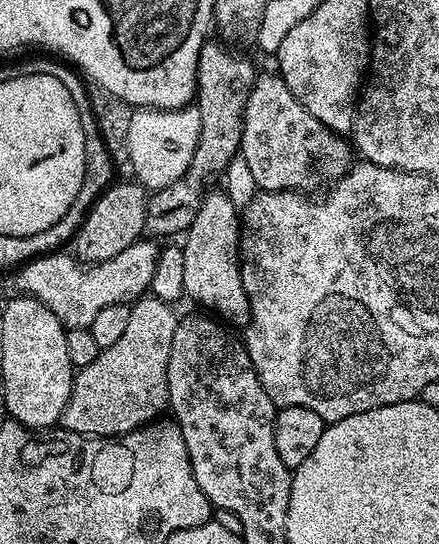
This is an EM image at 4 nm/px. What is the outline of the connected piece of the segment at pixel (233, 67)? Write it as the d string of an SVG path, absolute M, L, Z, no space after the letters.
M217 38L206 39L205 45L199 50L199 62L197 63L197 90L195 93L195 107L199 110L201 119L201 146L193 159L191 180L176 180L170 188L158 188L149 199L148 216L145 219L145 232L150 237L173 236L176 232L184 233L195 219L196 212L200 208L201 200L207 193L207 186L213 180L213 176L220 177L225 167L239 155L241 151L241 135L243 134L243 114L247 106L247 98L253 89L253 83L257 81L258 69L253 69L253 64L245 56L240 56L228 43Z

